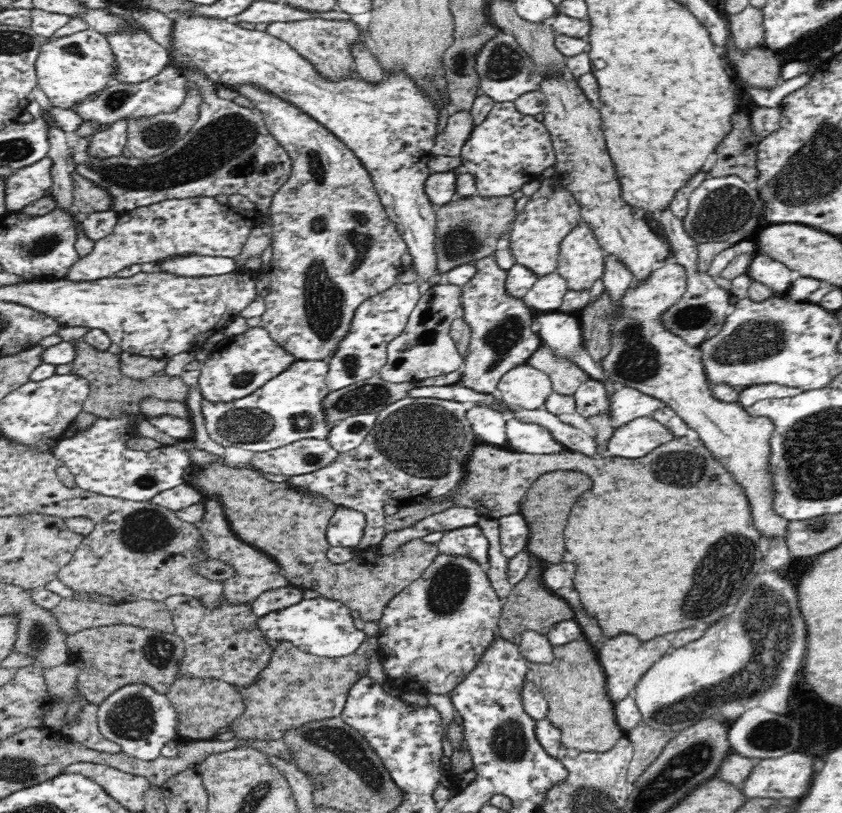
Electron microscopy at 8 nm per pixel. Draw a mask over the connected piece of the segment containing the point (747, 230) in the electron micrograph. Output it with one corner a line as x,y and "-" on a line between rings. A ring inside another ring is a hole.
736,175
712,177
699,184
690,195
683,228
698,244
728,241
735,245
756,230
764,211
763,200
754,183
744,182

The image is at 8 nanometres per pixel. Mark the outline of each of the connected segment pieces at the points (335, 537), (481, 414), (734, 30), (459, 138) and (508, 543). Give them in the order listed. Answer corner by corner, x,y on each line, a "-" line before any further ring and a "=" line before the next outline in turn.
337,508
327,526
329,546
356,548
362,540
366,518
362,512
352,508
=
474,405
471,410
468,410
466,418
472,425
479,443
508,448
506,434
507,418
504,414
487,407
=
748,5
738,14
726,15
731,43
736,50
764,44
763,9
=
470,111
450,113
444,132
436,137
431,153
433,156
459,156
473,128
474,119
=
521,513
503,516
498,519
500,547
502,554
511,559
519,552
526,550
530,533
527,520

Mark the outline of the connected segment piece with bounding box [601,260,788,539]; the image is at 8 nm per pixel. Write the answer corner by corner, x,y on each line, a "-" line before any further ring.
674,260
665,261
646,278
640,280
639,285
629,293
626,290
624,298
614,304
614,322
612,322
612,349
601,363
601,367
610,377
611,381
619,387
630,387
647,396
662,401
678,415
688,426
698,433
705,447
711,452
726,471
734,477
734,481
743,488
754,518
754,528
762,536
768,538
783,538
786,534
788,521
774,511
774,493
772,493
773,473
769,470
770,464
770,438
774,430
774,423
766,416
751,416
740,404
736,402
721,402
713,396
713,386
707,380
702,354
698,347
690,347
683,338
672,335
666,331
660,322
661,314
673,305
686,292
686,269

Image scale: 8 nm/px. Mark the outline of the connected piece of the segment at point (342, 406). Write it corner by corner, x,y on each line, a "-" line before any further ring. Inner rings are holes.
375,375
368,381
331,391
323,401
326,424
334,426
337,420
356,414
378,415
386,406
407,397
413,383
388,383

